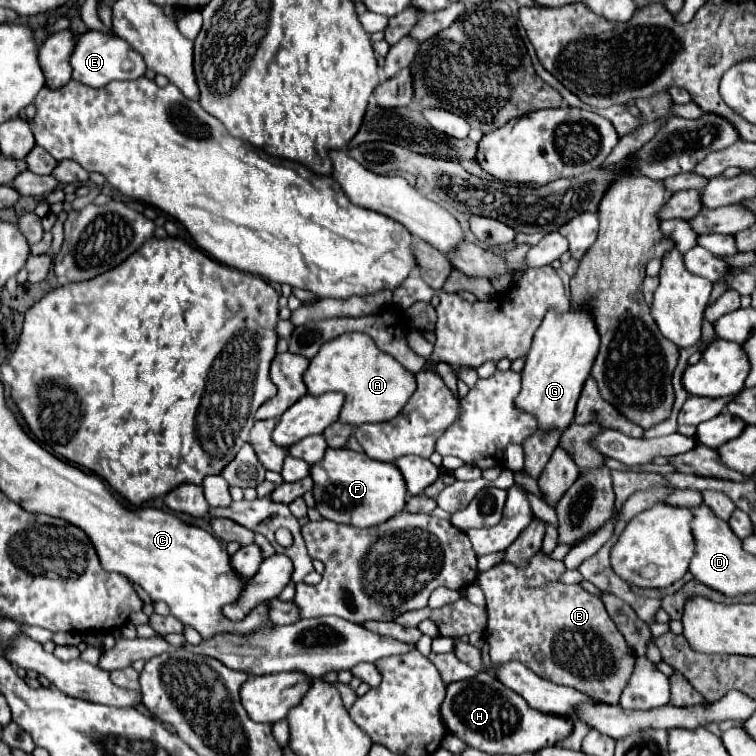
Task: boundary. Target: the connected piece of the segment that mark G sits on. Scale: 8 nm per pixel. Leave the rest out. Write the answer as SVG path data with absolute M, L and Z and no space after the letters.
M569 309L565 315L557 315L555 311L547 313L535 331L531 349L525 357L525 367L521 371L521 393L515 397L515 407L531 413L539 423L537 429L541 431L565 431L573 423L575 405L597 351L599 333L587 309Z

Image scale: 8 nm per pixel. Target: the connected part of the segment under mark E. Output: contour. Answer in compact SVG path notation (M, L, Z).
M89 31L77 39L75 51L71 55L71 67L73 67L73 79L89 87L103 87L115 79L119 81L139 79L145 75L147 69L143 57L127 41L123 41L113 33L109 35L103 31Z

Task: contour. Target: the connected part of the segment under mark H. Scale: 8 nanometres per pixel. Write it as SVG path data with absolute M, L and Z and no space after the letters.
M477 673L473 679L447 685L447 697L441 705L441 715L445 727L453 735L489 755L535 753L535 749L557 745L573 733L571 717L549 715L531 709L523 697L511 693L511 689L503 689L503 685L499 685L495 677L487 677L487 673Z

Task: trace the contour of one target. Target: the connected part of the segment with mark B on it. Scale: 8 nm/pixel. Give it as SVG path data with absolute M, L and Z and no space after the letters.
M539 553L539 557L531 559L527 569L515 569L515 565L499 563L493 569L477 575L475 583L481 587L487 599L489 623L485 629L485 639L489 641L489 657L495 661L495 665L501 665L503 661L521 661L529 669L535 669L535 673L539 673L543 679L573 687L599 703L617 705L635 669L637 657L617 631L597 595L587 593L579 585L561 585L557 581L563 571L565 565L561 561L553 561L545 553Z

